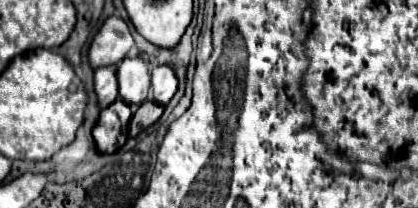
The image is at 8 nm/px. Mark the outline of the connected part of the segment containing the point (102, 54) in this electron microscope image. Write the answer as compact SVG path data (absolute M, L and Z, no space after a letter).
M108 17L100 31L94 35L92 45L88 49L90 65L104 67L104 65L118 65L128 51L134 47L132 33L122 17Z

